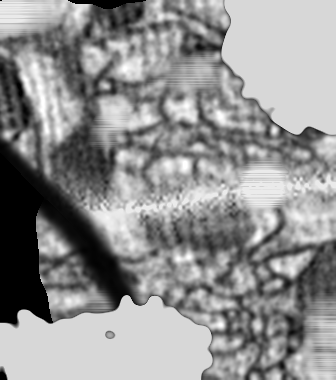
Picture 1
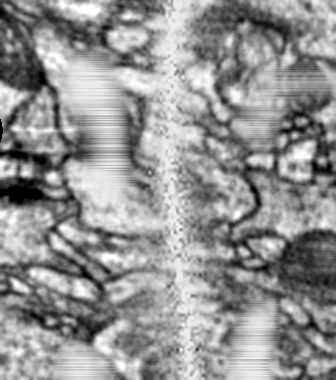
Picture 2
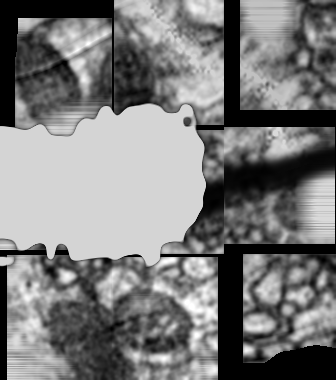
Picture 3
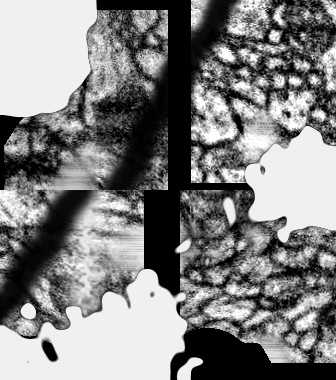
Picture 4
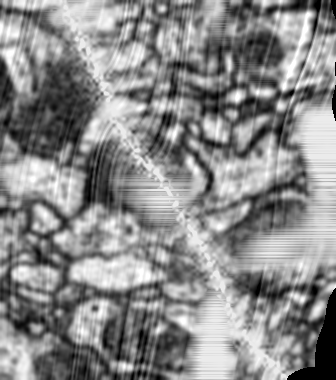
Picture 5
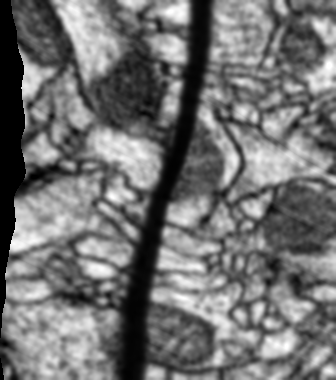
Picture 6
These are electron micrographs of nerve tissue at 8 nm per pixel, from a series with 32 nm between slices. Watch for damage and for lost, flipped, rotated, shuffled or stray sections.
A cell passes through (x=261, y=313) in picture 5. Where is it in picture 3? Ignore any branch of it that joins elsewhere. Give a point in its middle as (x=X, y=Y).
(x=327, y=313)

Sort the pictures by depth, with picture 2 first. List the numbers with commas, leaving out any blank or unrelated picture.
2, 4, 1, 6, 5, 3

